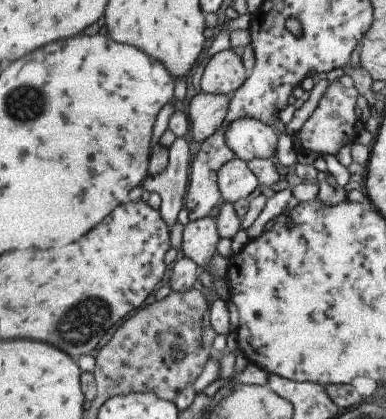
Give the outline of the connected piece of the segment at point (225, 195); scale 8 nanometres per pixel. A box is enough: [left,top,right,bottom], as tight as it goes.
[217,157,257,204]

